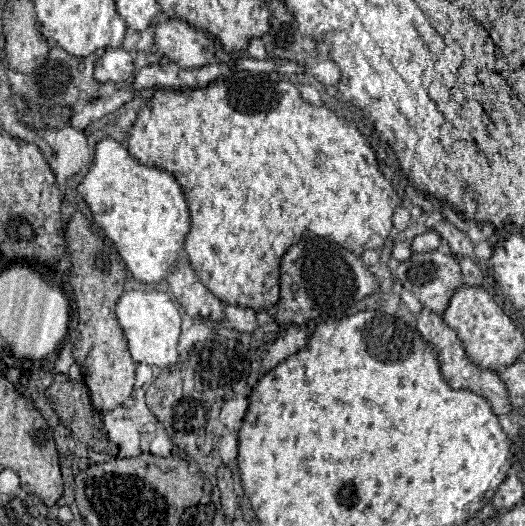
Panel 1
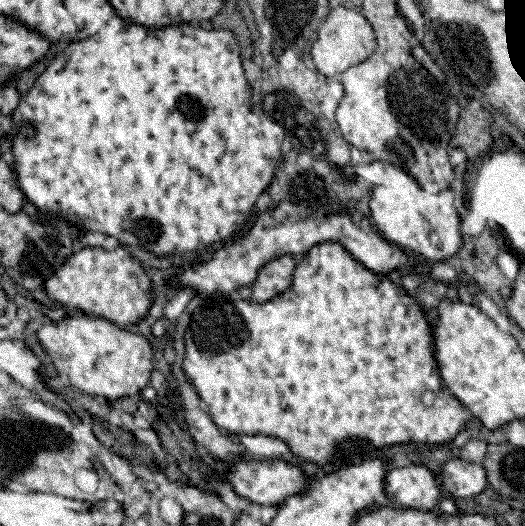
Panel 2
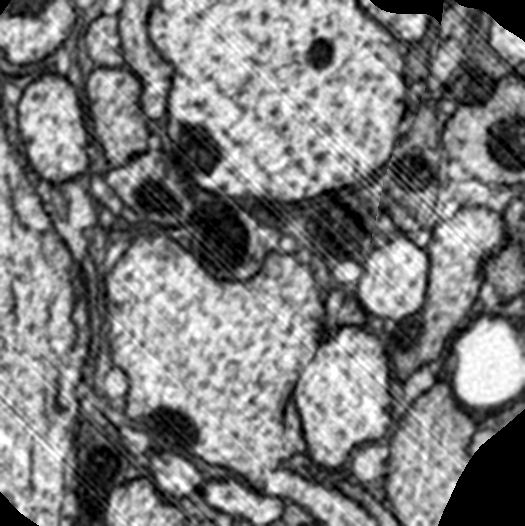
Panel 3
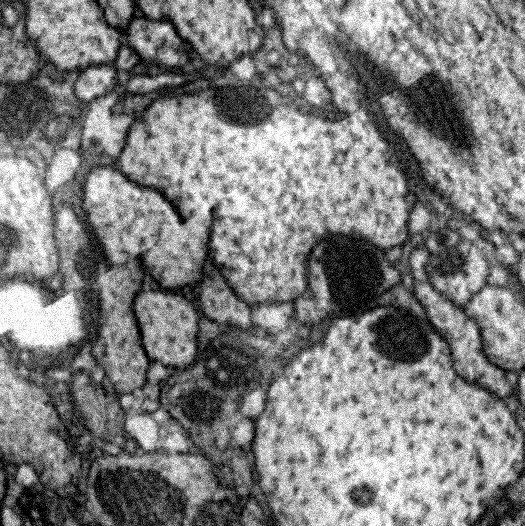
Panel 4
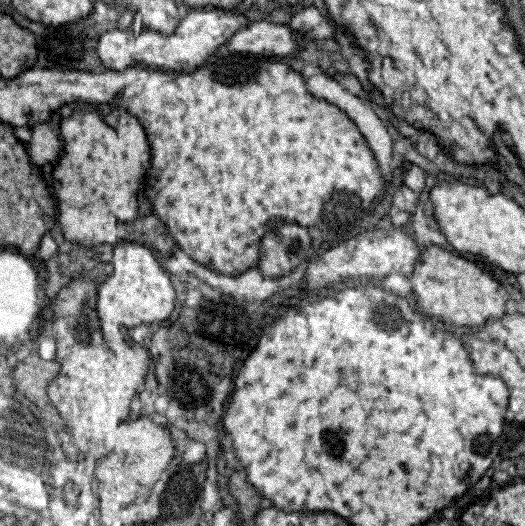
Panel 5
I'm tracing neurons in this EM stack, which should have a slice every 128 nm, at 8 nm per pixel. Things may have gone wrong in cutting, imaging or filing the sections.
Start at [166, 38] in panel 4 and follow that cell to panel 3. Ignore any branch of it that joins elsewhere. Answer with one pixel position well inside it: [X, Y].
[174, 474]

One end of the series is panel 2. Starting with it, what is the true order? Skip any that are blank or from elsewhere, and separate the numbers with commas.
2, 5, 3, 1, 4

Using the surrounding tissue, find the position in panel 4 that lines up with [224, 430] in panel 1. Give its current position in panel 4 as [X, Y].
[238, 422]

